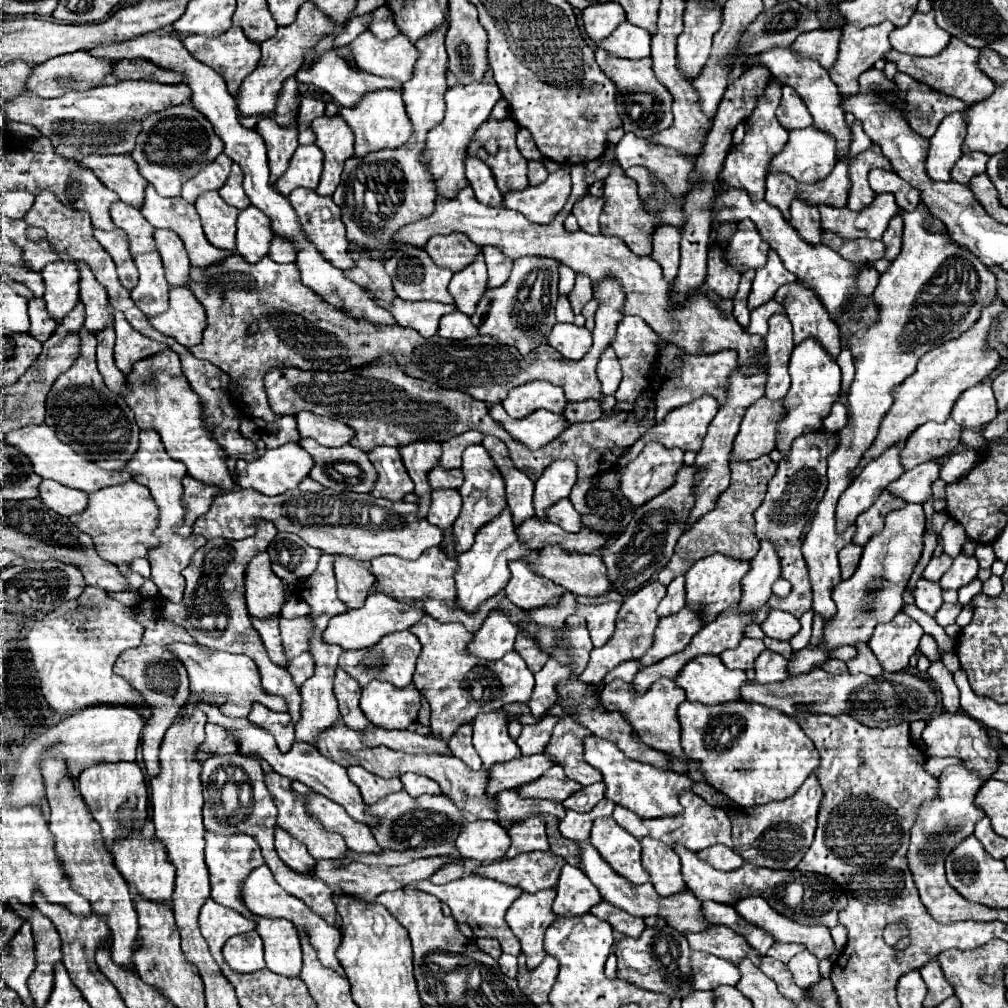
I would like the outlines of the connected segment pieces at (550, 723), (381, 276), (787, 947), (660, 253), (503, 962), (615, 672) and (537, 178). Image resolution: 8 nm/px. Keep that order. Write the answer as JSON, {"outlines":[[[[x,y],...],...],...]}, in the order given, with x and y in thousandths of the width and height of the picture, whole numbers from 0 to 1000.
{"outlines":[[[[541,708],[533,718],[519,720],[517,730],[511,734],[513,740],[517,742],[519,750],[539,746],[541,738],[545,738],[545,734],[547,734],[547,726],[549,726],[551,718],[553,718],[553,712],[549,708]]],[[[354,254],[352,264],[346,266],[346,270],[342,270],[342,274],[346,274],[346,278],[350,278],[352,282],[364,284],[374,296],[378,298],[390,298],[392,290],[388,286],[388,276],[384,274],[380,260],[370,258],[368,254]]],[[[769,935],[769,937],[761,942],[761,946],[763,946],[765,950],[769,950],[769,952],[781,956],[781,954],[783,954],[789,946],[793,946],[795,942],[799,942],[799,938],[795,938],[795,937],[775,937],[775,935]]],[[[656,224],[648,230],[648,250],[646,256],[656,262],[660,278],[668,280],[675,262],[676,229],[670,224]]],[[[499,946],[493,954],[495,954],[495,960],[497,960],[499,966],[511,970],[511,966],[513,966],[513,950],[511,950],[511,948],[507,948],[507,946]]],[[[624,655],[624,657],[618,657],[618,659],[614,659],[612,663],[608,663],[602,671],[600,671],[600,675],[598,675],[598,679],[604,679],[606,675],[610,675],[610,673],[614,673],[614,675],[618,675],[618,677],[626,677],[628,673],[630,673],[630,669],[634,667],[634,657],[632,655]]],[[[527,159],[527,161],[525,161],[523,177],[525,177],[525,183],[527,183],[527,185],[533,185],[535,181],[539,181],[539,177],[541,177],[541,167],[539,167],[539,163]]]]}

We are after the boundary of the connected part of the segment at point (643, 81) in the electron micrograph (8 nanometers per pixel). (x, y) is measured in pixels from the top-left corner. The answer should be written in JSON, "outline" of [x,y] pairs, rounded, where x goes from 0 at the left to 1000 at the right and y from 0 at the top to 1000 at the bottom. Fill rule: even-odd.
{"outline":[[[592,48],[590,52],[592,63],[594,67],[600,71],[600,75],[604,75],[604,79],[608,79],[608,83],[612,85],[614,91],[644,91],[648,93],[650,101],[656,103],[656,111],[658,111],[658,121],[652,123],[652,131],[660,129],[668,123],[668,113],[666,113],[666,93],[662,91],[662,87],[650,77],[648,67],[646,67],[646,58],[638,58],[638,60],[616,60],[616,58],[608,58],[604,56],[600,50]]]}

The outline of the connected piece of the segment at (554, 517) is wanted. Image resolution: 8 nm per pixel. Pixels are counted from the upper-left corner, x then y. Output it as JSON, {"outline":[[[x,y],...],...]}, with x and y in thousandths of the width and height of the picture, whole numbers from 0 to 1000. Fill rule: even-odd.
{"outline":[[[563,494],[545,504],[543,516],[557,522],[563,528],[574,528],[576,526],[576,512],[572,510],[572,506],[568,504],[568,500]]]}

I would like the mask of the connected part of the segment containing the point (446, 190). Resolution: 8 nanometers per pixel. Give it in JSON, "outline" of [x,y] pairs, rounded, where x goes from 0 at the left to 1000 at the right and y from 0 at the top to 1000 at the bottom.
{"outline":[[[483,71],[477,81],[463,83],[463,85],[451,83],[449,87],[443,89],[443,93],[441,93],[441,101],[443,101],[441,117],[434,127],[430,127],[424,133],[422,151],[418,151],[418,161],[424,163],[424,171],[428,173],[430,181],[432,181],[432,188],[436,194],[449,196],[457,187],[463,185],[461,163],[459,163],[461,153],[463,153],[463,143],[465,143],[467,135],[471,133],[471,129],[485,117],[485,113],[495,97],[497,97],[497,91],[495,91],[487,71]]]}

